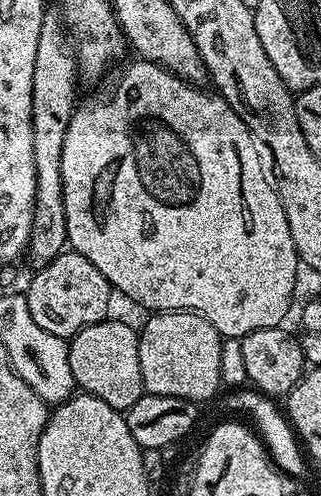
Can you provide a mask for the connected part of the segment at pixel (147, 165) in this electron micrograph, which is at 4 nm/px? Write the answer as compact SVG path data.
M147 59L133 61L122 71L122 76L118 79L118 84L110 91L107 99L102 97L97 101L88 101L84 107L79 106L74 112L74 116L68 121L68 133L64 137L64 147L60 153L60 177L62 178L62 201L64 203L64 221L66 222L66 242L69 250L80 253L104 273L104 277L110 282L111 288L122 295L127 295L134 303L139 303L142 307L147 307L147 312L157 313L160 311L195 311L217 329L218 334L227 339L242 339L248 333L268 329L269 327L282 327L285 324L286 314L290 311L290 302L294 299L294 286L298 283L298 267L300 260L296 249L292 245L292 229L288 229L288 217L284 217L284 205L280 205L280 197L272 185L268 185L268 180L264 177L264 169L260 169L260 157L258 156L258 146L254 144L254 138L248 133L244 121L236 117L236 113L222 100L222 96L211 93L209 90L195 87L193 84L183 82L178 75L171 74L166 68L155 63L149 63Z

